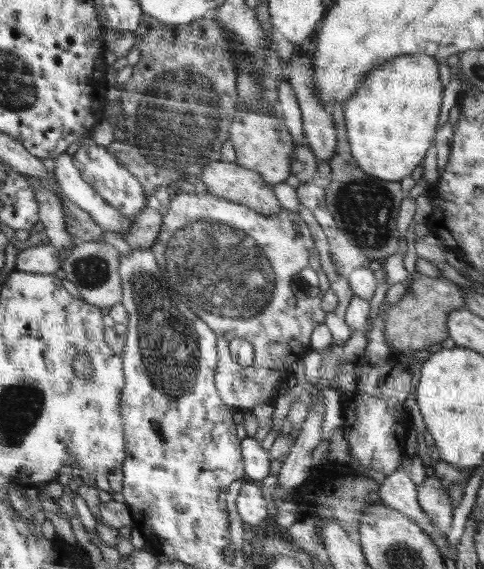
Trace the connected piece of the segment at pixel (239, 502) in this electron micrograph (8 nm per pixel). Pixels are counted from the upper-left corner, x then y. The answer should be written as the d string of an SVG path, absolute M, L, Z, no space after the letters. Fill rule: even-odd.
M244 481L236 500L237 509L244 523L250 524L253 529L261 528L261 521L269 515L267 501L253 481Z

